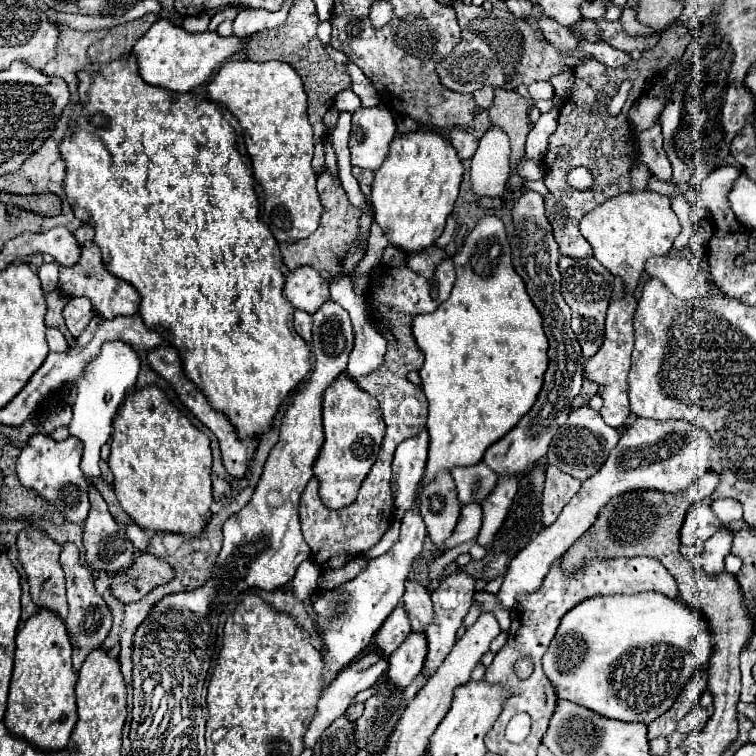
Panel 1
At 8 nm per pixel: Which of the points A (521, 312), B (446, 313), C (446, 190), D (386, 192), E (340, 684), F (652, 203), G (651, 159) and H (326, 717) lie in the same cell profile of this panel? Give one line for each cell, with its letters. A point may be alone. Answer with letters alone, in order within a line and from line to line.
A B
C D
E H
F
G

